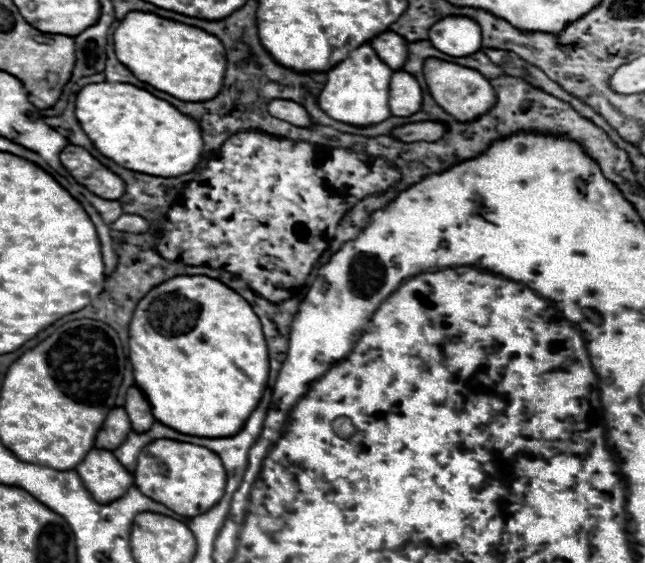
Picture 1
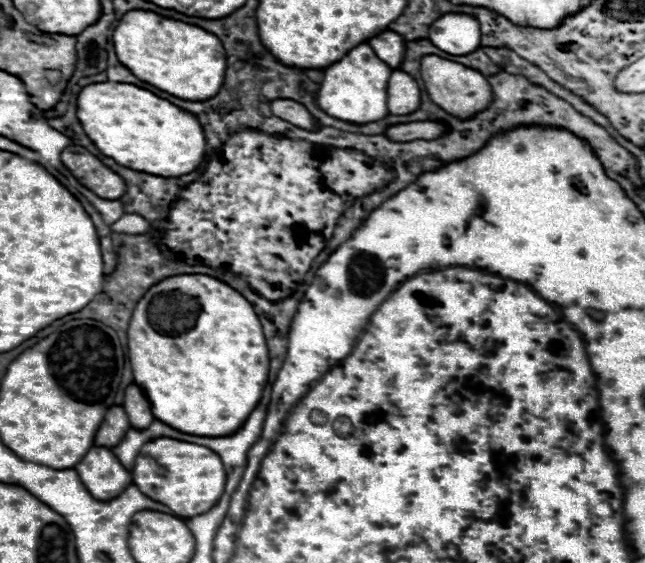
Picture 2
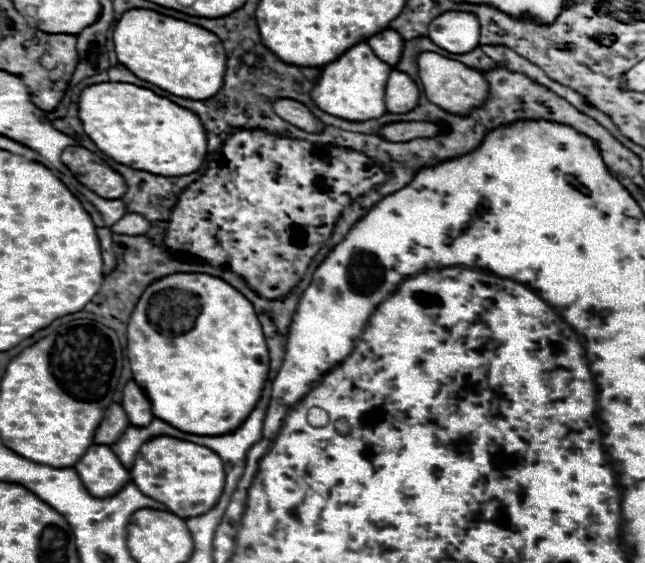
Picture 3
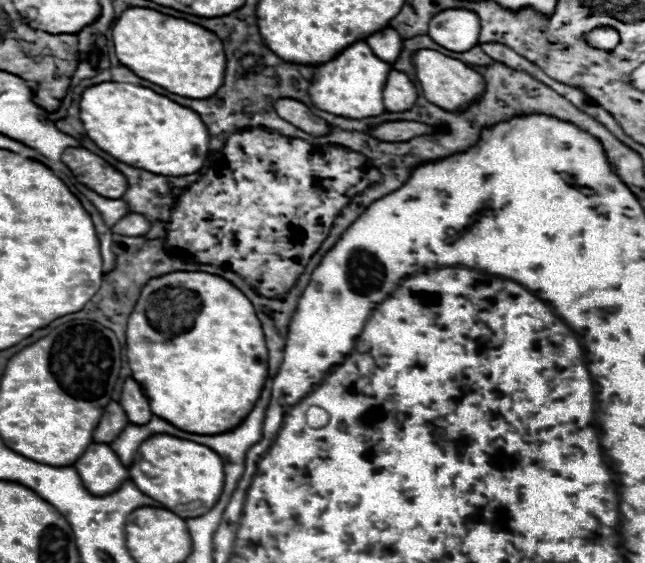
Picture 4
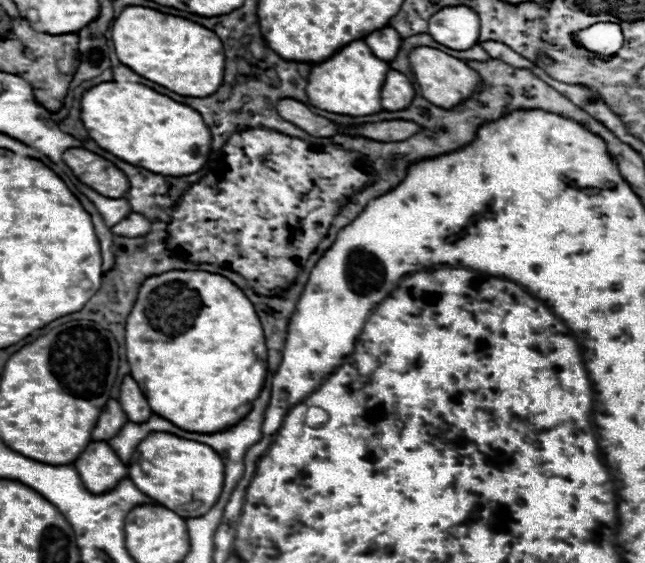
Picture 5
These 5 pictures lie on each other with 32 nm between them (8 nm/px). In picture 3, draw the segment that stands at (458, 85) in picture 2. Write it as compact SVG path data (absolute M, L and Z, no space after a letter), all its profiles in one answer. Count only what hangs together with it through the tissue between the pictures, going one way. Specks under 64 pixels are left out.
M422 52L416 58L416 64L418 64L418 76L422 82L424 94L442 110L448 110L452 114L468 114L472 106L484 104L484 98L488 96L488 82L484 82L484 76L478 70L468 68L458 60L440 56L436 52Z

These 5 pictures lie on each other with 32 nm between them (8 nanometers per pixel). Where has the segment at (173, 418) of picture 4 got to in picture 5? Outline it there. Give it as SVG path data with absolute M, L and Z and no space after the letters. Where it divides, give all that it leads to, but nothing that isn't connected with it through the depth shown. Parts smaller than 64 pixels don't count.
M170 270L140 284L126 320L126 358L154 414L202 434L240 422L268 374L264 332L252 302L234 282L204 270Z

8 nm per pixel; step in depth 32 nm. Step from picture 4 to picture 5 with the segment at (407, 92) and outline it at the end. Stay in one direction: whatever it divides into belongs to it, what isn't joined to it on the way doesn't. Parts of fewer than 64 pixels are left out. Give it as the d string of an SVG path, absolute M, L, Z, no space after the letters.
M388 70L382 92L380 92L380 102L382 102L382 110L388 112L396 112L402 110L404 106L408 106L408 102L412 102L412 98L416 96L414 86L410 84L410 80L398 72L398 70Z

